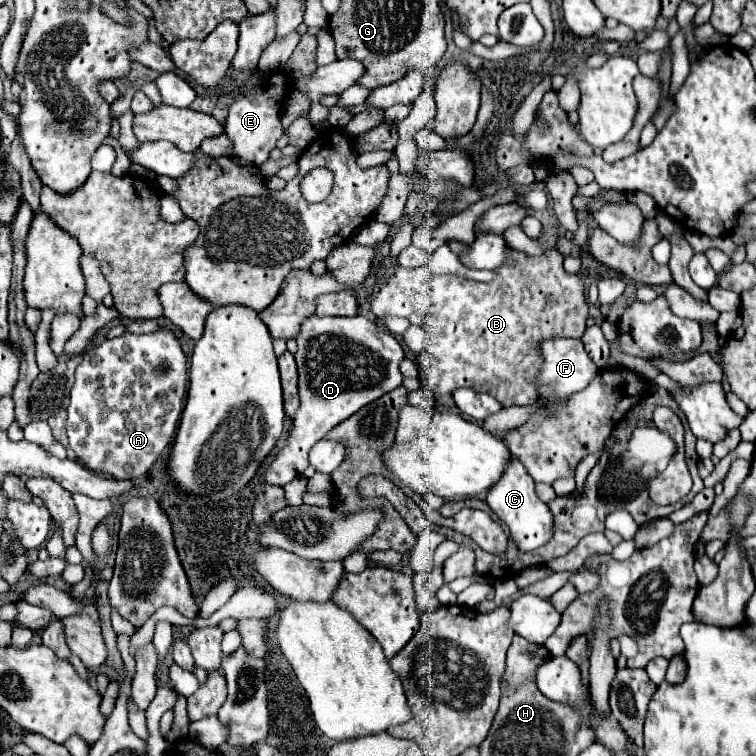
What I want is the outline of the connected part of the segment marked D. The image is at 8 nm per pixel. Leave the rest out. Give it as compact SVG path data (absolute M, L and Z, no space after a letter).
M309 315L301 323L297 335L297 369L299 369L299 399L301 405L291 419L291 429L285 447L271 461L265 483L287 485L301 475L309 465L309 449L323 439L333 427L349 419L367 403L383 397L401 385L403 375L399 361L405 357L403 347L389 333L379 329L363 315L355 317L319 317Z

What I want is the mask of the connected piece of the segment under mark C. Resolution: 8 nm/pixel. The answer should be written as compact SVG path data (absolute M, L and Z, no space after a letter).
M511 455L509 463L505 463L501 479L487 491L487 503L497 513L497 517L509 527L509 533L521 551L533 551L551 539L553 515L549 507L541 499L537 499L535 481L517 457Z

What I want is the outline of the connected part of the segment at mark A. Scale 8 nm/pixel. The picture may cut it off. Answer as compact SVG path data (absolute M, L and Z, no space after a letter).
M159 329L151 335L127 333L115 339L105 339L89 353L83 353L83 361L75 371L75 383L67 407L69 447L91 471L113 479L137 479L151 469L165 447L175 439L185 393L187 359L177 337L169 329Z

